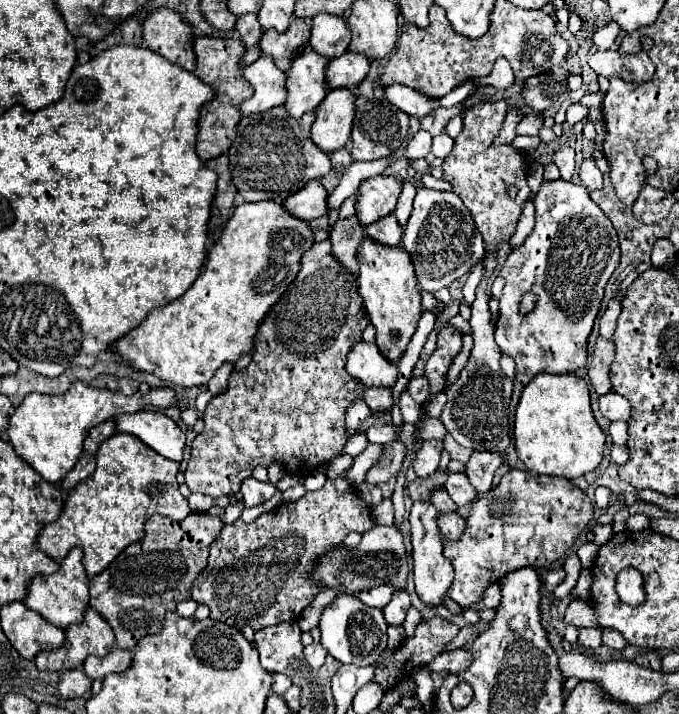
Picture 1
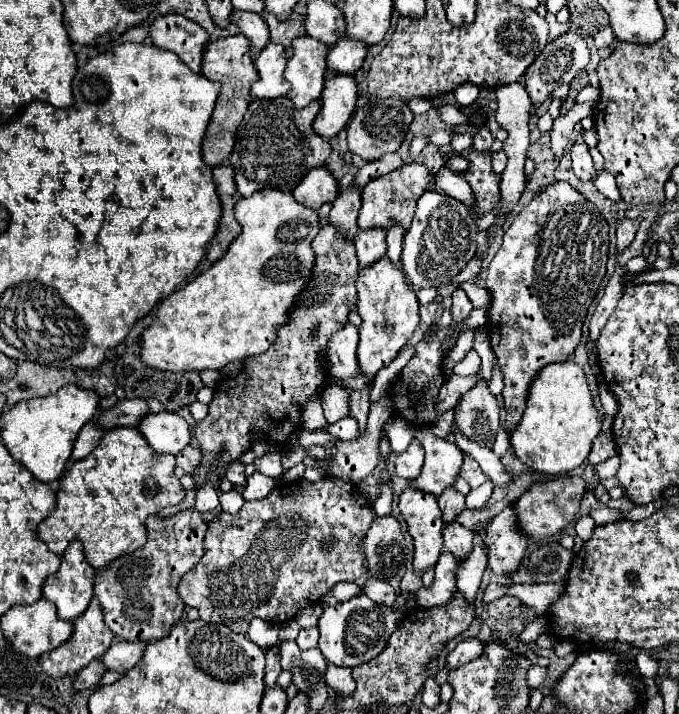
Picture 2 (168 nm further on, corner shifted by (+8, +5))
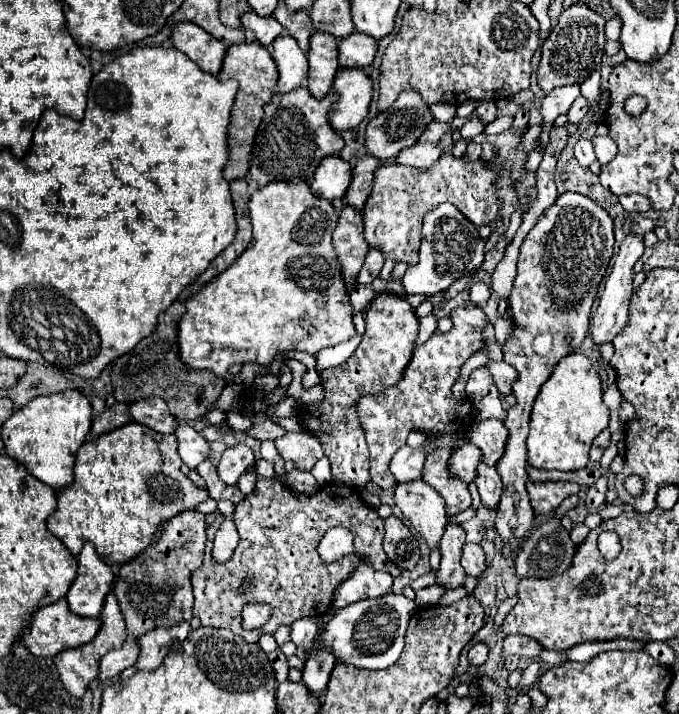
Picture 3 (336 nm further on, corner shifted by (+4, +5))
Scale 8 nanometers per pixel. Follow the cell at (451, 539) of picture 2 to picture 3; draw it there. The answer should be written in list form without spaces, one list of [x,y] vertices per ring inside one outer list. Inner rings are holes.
[[[466,543],[462,551],[462,567],[466,569],[466,575],[472,575],[480,579],[486,571],[486,557],[480,545],[476,543]]]

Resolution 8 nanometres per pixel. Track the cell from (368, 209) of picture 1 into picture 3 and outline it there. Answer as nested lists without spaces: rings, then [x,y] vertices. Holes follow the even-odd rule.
[[[442,155],[436,165],[422,171],[416,167],[406,167],[400,163],[380,165],[374,173],[372,193],[362,209],[364,215],[364,237],[370,247],[380,249],[394,263],[416,265],[420,249],[422,219],[428,209],[440,203],[452,203],[460,213],[472,221],[476,227],[492,225],[498,219],[502,203],[496,195],[498,167],[490,169],[480,159],[466,161],[452,155]]]

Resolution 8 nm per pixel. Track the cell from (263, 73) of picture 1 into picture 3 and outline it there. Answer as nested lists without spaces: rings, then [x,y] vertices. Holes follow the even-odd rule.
[[[280,35],[272,43],[272,57],[280,69],[280,79],[276,85],[278,93],[288,93],[296,87],[306,85],[308,59],[292,37]]]

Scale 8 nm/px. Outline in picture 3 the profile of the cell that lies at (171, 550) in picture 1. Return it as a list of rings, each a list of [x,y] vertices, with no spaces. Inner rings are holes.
[[[184,511],[172,517],[162,529],[158,543],[150,545],[140,557],[122,565],[114,583],[114,595],[126,619],[128,635],[142,637],[158,627],[172,627],[180,621],[190,621],[192,615],[192,585],[190,575],[202,565],[206,545],[206,521],[200,511]]]

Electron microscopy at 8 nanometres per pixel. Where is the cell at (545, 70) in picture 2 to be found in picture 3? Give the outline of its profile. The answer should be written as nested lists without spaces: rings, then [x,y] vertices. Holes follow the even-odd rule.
[[[576,1],[568,9],[562,11],[558,17],[558,25],[552,29],[548,41],[542,45],[542,59],[538,67],[538,85],[544,93],[550,93],[556,87],[574,85],[578,79],[588,77],[596,69],[600,69],[600,61],[604,55],[604,17],[600,17],[596,11],[588,9],[582,1]]]

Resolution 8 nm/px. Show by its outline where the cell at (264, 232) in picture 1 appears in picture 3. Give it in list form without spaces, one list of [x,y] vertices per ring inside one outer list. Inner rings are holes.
[[[274,181],[268,187],[254,191],[248,207],[254,225],[254,241],[224,273],[214,277],[196,297],[186,301],[186,313],[178,325],[182,361],[194,369],[210,369],[228,381],[232,363],[260,363],[268,367],[286,351],[306,351],[316,355],[320,349],[334,347],[354,335],[352,305],[332,245],[332,233],[338,221],[332,203],[310,193],[306,181]]]

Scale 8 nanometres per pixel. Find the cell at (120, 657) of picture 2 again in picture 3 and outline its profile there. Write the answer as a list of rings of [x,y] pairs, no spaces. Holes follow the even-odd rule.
[[[180,621],[178,625],[170,627],[170,629],[152,629],[148,631],[144,637],[138,639],[140,643],[140,657],[136,661],[138,669],[146,669],[152,671],[156,669],[156,665],[160,665],[160,661],[172,651],[174,647],[174,639],[176,641],[184,641],[190,633],[190,623],[188,621]]]

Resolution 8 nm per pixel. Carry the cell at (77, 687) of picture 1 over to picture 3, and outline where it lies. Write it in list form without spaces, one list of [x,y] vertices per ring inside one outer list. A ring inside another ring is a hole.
[[[126,639],[120,649],[108,651],[100,661],[100,681],[108,681],[112,677],[118,677],[126,667],[136,663],[136,657],[140,655],[140,647],[136,645],[136,639]]]

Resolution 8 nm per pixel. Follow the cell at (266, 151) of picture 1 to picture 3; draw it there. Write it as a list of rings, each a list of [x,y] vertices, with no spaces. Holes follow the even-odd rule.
[[[298,87],[284,95],[276,93],[264,107],[264,121],[256,133],[256,145],[250,161],[250,179],[260,187],[272,181],[312,181],[320,161],[328,155],[338,155],[344,147],[344,139],[332,129],[328,121],[328,111],[336,101],[336,93],[328,93],[324,99],[312,99],[306,87]]]

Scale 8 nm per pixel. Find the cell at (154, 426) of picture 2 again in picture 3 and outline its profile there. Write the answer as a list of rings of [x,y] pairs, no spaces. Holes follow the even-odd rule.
[[[178,423],[176,429],[176,439],[178,439],[178,453],[182,457],[182,461],[190,467],[196,469],[202,461],[208,459],[210,455],[210,445],[208,441],[196,433],[192,427],[188,427],[186,423]]]

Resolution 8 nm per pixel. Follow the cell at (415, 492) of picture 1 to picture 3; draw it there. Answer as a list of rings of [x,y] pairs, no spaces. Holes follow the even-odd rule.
[[[466,443],[462,447],[456,447],[450,459],[452,461],[448,465],[452,469],[450,471],[452,475],[456,475],[458,479],[462,479],[466,483],[472,483],[476,479],[476,469],[482,461],[482,453],[474,443]]]

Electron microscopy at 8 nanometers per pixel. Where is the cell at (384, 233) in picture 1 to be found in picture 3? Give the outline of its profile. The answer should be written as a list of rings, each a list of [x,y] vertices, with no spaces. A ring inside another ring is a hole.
[[[370,249],[368,255],[366,255],[366,261],[362,265],[362,271],[358,273],[358,283],[360,285],[368,285],[372,283],[378,275],[380,275],[380,269],[384,265],[384,253],[380,249]]]

